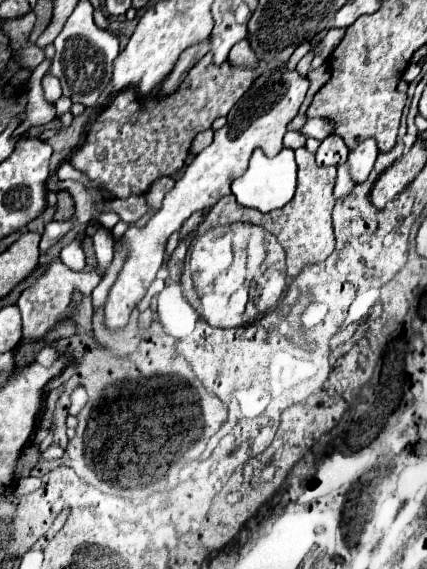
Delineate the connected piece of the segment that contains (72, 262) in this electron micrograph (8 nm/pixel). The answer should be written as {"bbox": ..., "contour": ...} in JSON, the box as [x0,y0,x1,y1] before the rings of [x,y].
{"bbox":[60,234,86,272],"contour":[[[82,234],[82,236],[78,236],[72,244],[68,244],[68,246],[60,252],[60,260],[62,260],[68,268],[72,268],[72,270],[76,270],[76,272],[84,270],[84,266],[86,266],[84,252],[82,252],[82,248],[80,248],[82,238],[84,238],[84,234]]]}

